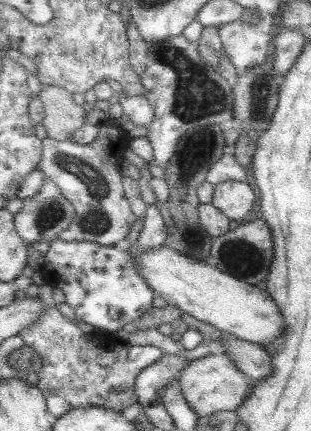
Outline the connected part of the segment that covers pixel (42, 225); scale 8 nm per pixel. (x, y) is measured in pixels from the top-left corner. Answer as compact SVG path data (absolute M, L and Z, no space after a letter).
M44 179L42 189L32 199L22 199L22 203L24 207L16 213L16 231L28 245L38 241L54 243L78 215L74 203L52 179Z

